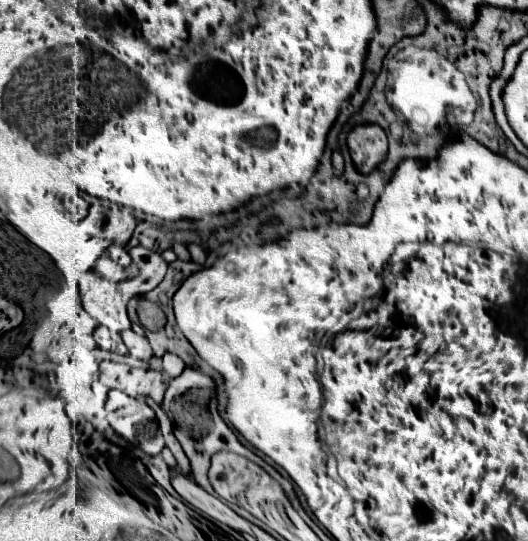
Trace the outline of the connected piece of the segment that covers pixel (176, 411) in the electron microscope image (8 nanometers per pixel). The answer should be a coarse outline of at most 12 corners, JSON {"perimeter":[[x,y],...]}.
{"perimeter":[[186,368],[162,406],[192,466],[212,492],[212,454],[228,450],[274,470],[220,418],[210,376]]}

